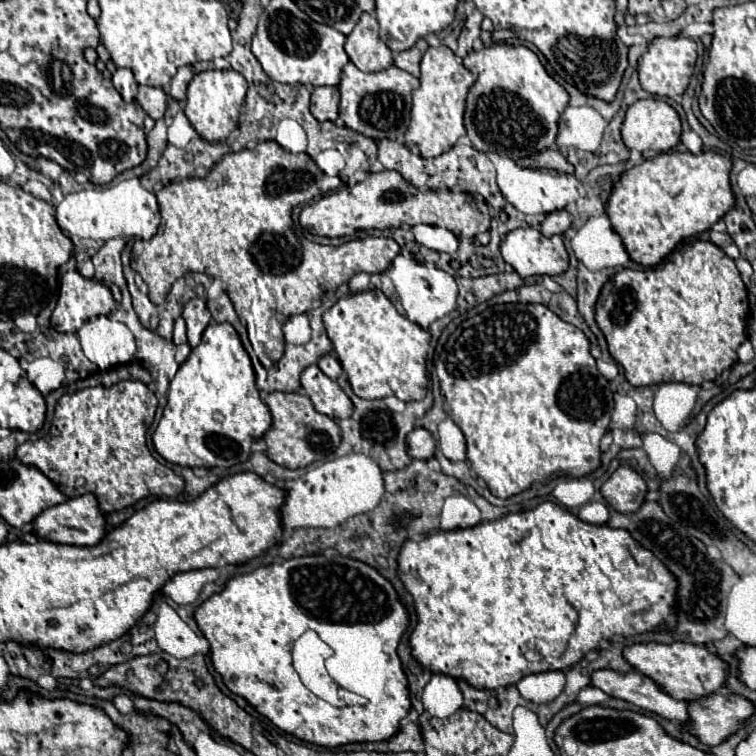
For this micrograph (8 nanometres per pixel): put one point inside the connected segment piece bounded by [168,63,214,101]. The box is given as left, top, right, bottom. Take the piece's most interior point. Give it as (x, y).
(179, 83)

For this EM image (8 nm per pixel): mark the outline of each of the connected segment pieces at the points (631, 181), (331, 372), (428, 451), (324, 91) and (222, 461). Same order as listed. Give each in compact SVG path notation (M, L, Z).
M670 151L626 169L614 181L606 201L606 215L630 259L644 267L654 267L662 263L682 239L700 235L722 219L734 205L728 179L730 169L732 161L714 151L702 151L698 155Z
M334 355L322 357L322 359L318 361L318 367L320 367L322 373L328 375L330 379L338 379L338 375L342 373L342 367L340 367L340 363L338 363L338 359L336 359Z
M416 427L408 435L408 455L414 459L430 459L434 455L437 440L434 436L424 429Z
M316 87L312 93L310 111L318 121L336 121L340 93L338 87Z
M212 321L198 347L170 381L164 415L152 435L156 451L182 467L232 467L248 461L250 447L270 429L272 417L262 403L250 355L230 323Z

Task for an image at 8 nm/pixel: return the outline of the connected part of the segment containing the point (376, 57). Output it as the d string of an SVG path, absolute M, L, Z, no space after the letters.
M372 13L360 17L344 43L344 49L360 71L382 71L394 63L390 49L378 37L378 21Z

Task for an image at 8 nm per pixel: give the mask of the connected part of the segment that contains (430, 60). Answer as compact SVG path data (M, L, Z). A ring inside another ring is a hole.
M428 49L420 63L420 87L412 93L412 121L406 131L406 147L424 159L438 157L452 149L456 141L466 135L464 129L464 105L466 95L476 77L458 61L458 57L448 49Z

